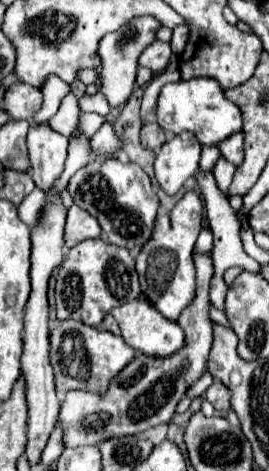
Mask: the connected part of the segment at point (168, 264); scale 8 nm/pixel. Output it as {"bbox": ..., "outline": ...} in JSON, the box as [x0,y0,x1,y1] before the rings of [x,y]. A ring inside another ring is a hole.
{"bbox":[137,190,203,320],"outline":[[[189,190],[173,208],[173,222],[167,214],[157,216],[157,224],[153,228],[153,236],[147,240],[145,248],[141,248],[137,256],[137,272],[141,290],[149,302],[167,318],[177,320],[181,310],[195,296],[195,266],[193,266],[193,246],[197,242],[203,220],[203,200],[197,192]]]}

